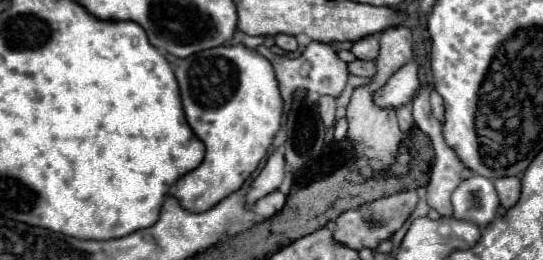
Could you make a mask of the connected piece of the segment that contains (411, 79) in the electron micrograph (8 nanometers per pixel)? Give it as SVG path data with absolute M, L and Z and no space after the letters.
M409 62L403 68L399 68L377 92L373 92L373 102L379 108L393 108L399 110L405 106L415 92L419 90L419 76L417 76L417 64Z

